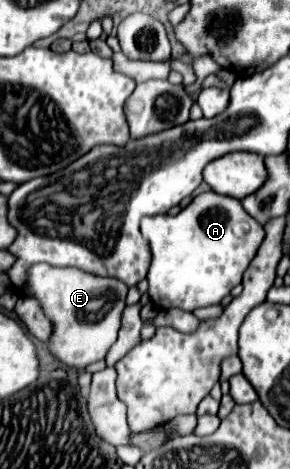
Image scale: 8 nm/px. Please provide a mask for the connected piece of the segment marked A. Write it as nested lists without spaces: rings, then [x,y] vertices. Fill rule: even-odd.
[[[208,191],[208,193],[194,197],[192,203],[174,217],[154,215],[154,217],[142,219],[142,233],[150,241],[150,249],[152,249],[152,263],[146,275],[150,283],[148,295],[152,303],[158,309],[180,307],[184,311],[194,311],[198,307],[220,303],[230,293],[230,289],[242,281],[242,275],[248,263],[254,259],[264,239],[262,225],[256,219],[248,217],[248,213],[244,213],[242,201],[228,197],[228,195],[220,195],[216,191]]]

